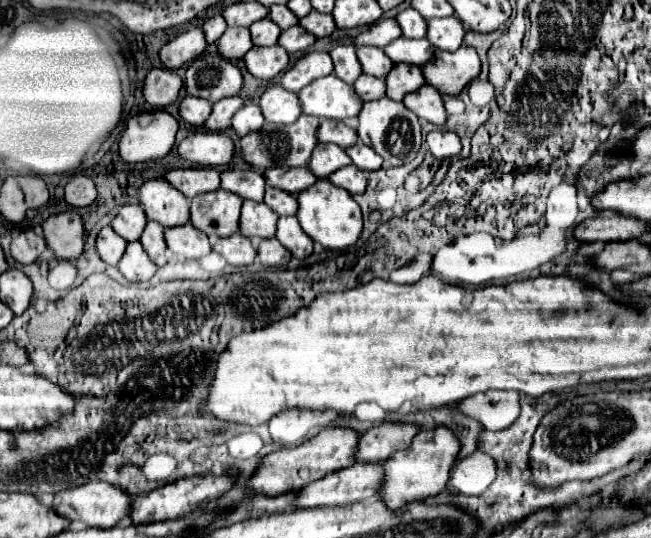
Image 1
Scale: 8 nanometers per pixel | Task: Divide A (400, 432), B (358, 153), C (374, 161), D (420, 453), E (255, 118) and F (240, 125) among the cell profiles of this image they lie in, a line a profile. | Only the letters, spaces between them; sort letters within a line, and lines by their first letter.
A
B C
D
E F

